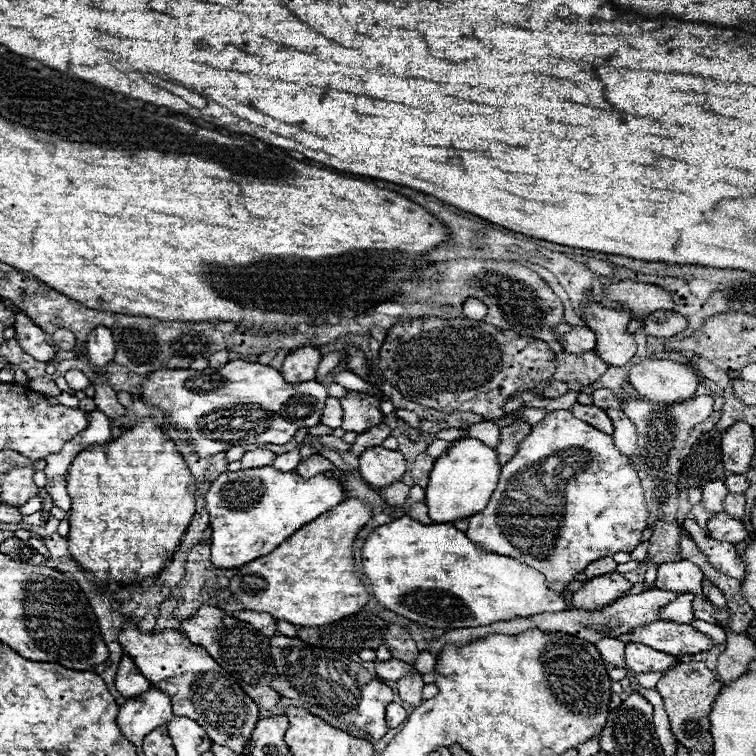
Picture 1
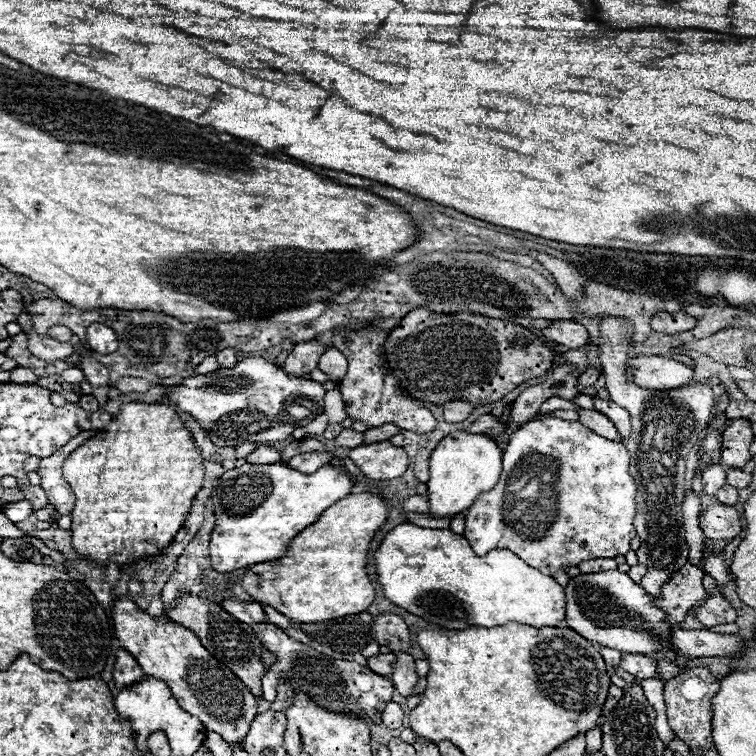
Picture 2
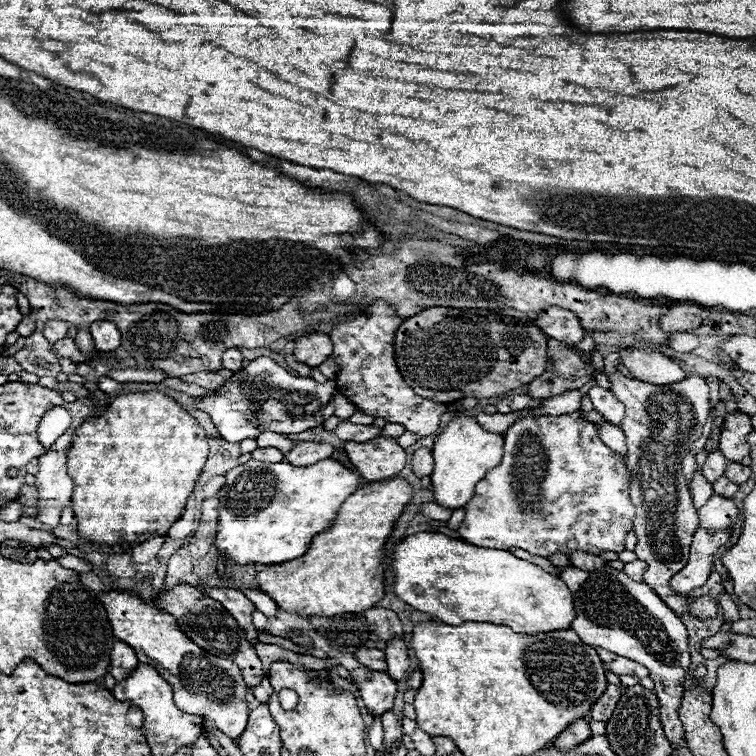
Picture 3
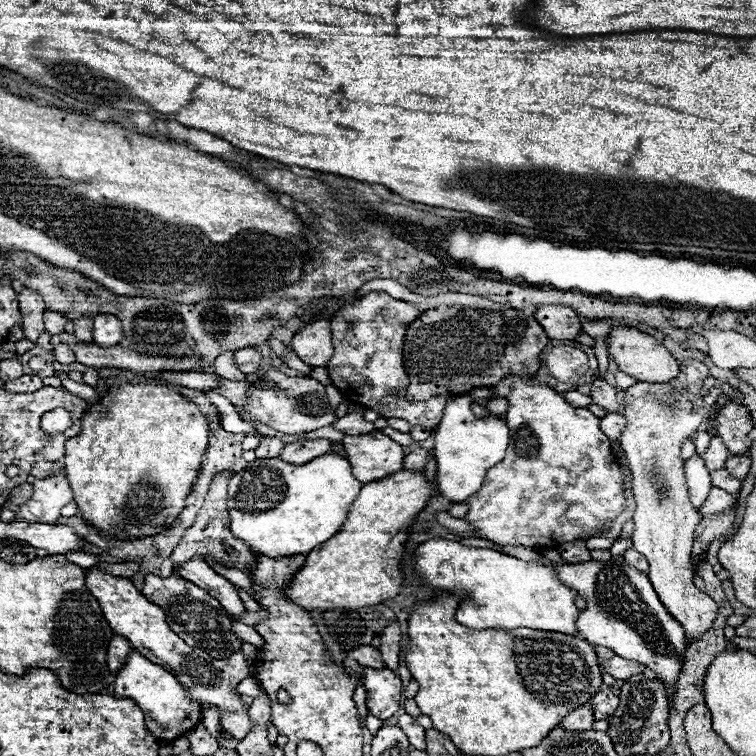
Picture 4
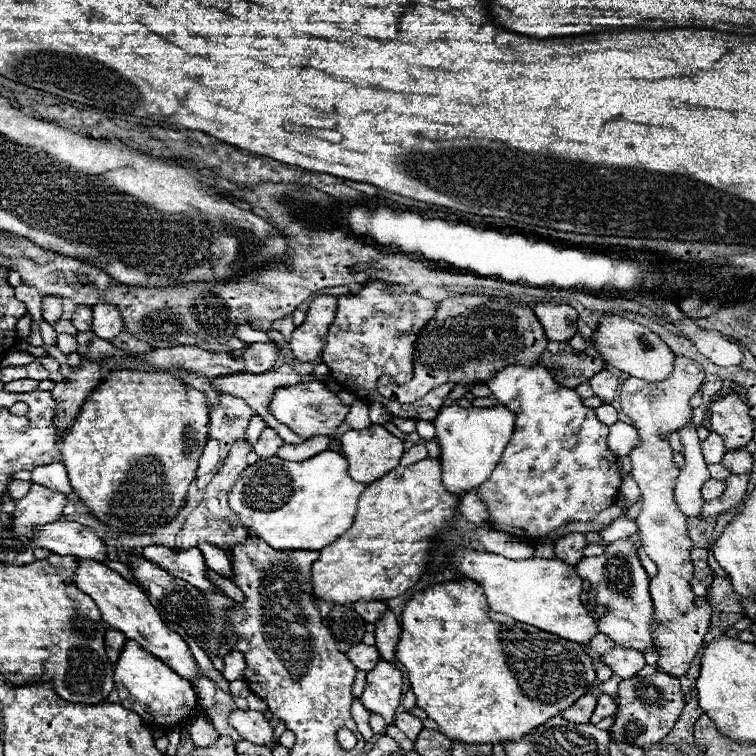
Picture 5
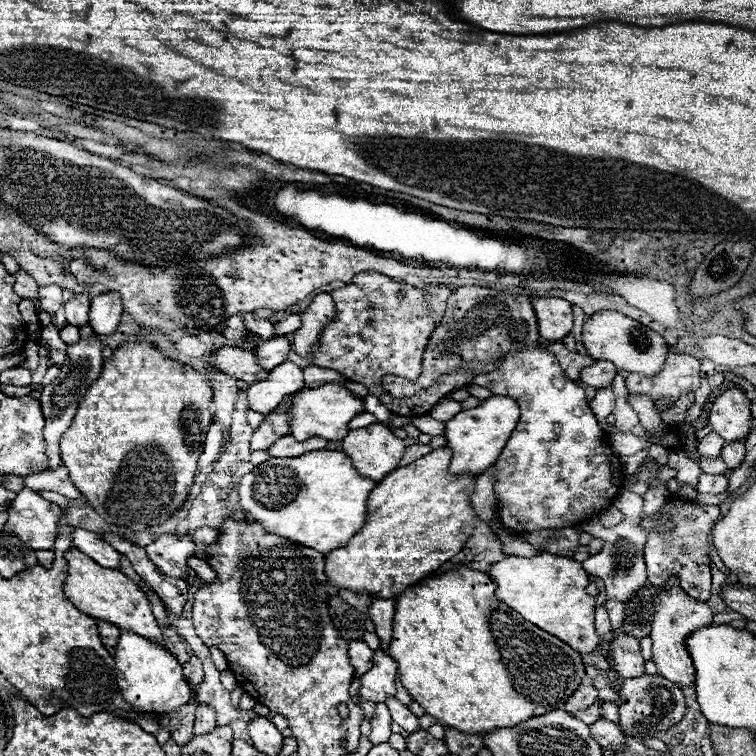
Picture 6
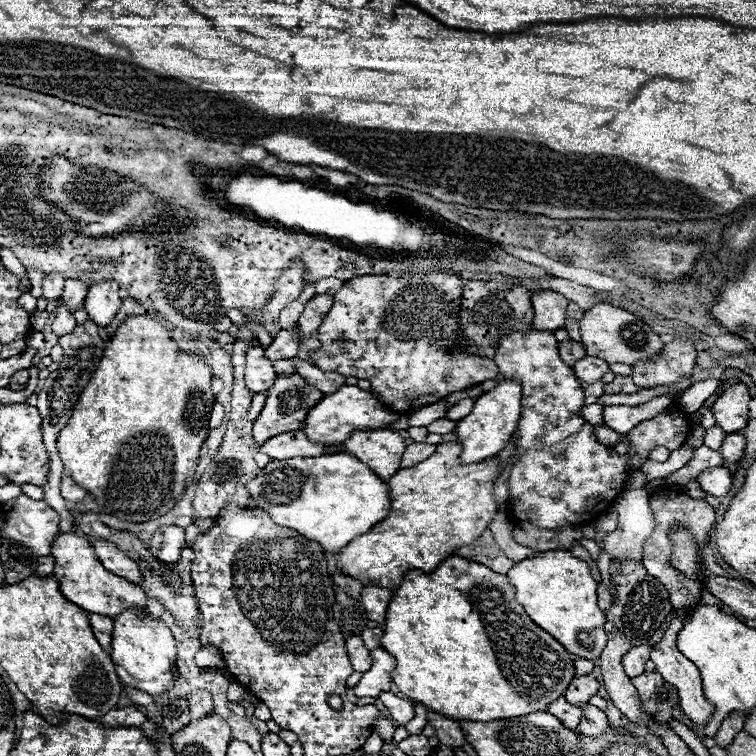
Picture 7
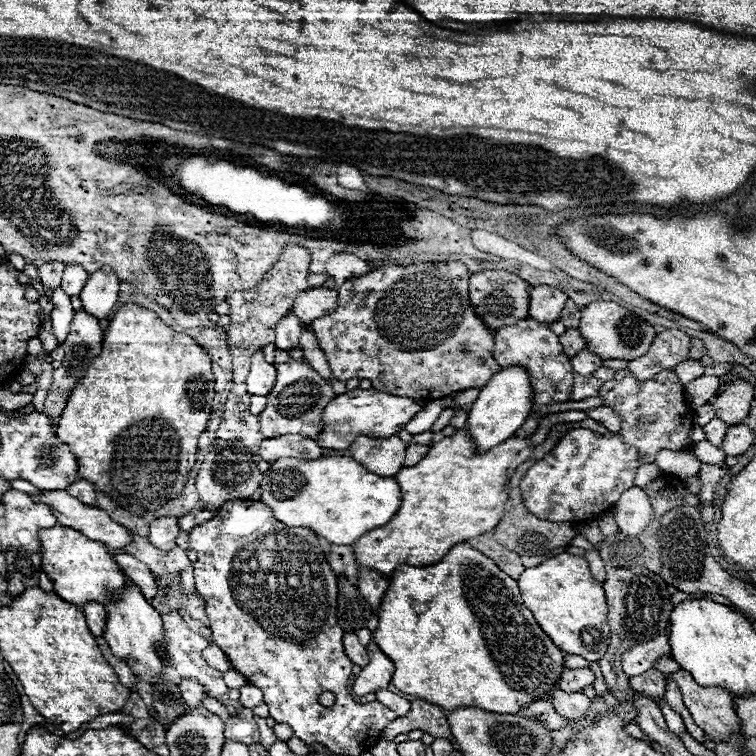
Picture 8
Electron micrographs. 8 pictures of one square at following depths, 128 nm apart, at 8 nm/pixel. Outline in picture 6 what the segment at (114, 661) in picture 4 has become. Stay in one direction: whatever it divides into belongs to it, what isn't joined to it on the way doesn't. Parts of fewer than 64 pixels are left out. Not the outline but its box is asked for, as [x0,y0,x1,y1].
[98,620,120,656]

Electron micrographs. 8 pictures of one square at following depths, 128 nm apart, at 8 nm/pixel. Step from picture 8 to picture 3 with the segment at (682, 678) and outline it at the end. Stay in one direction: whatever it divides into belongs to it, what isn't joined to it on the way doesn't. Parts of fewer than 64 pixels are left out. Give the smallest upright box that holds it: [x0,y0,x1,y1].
[608,372,718,618]

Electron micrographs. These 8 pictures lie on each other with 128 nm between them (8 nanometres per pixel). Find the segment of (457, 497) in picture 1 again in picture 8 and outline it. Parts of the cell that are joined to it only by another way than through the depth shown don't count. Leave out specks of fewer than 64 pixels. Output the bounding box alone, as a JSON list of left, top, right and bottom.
[466,366,530,454]

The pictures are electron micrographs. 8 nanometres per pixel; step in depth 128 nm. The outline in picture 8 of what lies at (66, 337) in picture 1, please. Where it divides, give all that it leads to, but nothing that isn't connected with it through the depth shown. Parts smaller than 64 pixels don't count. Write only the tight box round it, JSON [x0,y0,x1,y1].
[38,262,64,290]

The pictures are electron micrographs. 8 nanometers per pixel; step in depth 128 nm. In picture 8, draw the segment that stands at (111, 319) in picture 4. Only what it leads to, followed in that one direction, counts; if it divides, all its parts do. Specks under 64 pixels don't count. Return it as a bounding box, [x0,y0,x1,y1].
[80,268,120,320]

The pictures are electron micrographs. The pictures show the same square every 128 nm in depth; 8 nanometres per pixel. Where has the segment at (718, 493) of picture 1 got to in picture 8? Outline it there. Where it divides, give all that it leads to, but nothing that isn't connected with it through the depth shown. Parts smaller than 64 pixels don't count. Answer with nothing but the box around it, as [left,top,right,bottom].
[704,418,728,446]

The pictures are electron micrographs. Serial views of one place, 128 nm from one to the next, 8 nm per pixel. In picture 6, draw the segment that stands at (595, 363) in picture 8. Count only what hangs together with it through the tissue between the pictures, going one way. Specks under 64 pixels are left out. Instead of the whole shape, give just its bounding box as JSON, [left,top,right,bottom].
[580,360,616,390]

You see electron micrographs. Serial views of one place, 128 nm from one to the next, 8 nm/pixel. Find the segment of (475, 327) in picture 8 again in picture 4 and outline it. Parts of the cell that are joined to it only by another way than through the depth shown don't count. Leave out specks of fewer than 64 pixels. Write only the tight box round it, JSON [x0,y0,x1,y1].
[326,292,448,430]

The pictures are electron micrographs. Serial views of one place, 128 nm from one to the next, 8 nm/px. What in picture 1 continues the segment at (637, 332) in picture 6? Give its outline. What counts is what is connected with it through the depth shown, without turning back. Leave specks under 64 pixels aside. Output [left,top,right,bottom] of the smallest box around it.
[630,360,698,404]

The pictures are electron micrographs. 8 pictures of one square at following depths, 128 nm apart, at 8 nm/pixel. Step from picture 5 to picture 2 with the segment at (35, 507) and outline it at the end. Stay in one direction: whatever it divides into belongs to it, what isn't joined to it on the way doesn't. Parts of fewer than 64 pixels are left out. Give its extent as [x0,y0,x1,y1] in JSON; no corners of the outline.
[36,430,98,514]

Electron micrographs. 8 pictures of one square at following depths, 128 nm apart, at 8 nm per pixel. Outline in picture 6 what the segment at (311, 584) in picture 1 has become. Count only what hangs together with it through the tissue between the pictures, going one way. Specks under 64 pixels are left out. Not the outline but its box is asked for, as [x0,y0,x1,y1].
[324,448,478,598]

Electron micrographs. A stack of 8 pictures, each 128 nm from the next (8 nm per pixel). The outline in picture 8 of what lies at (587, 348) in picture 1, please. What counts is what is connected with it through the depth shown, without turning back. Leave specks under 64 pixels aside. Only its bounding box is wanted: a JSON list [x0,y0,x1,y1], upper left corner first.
[530,286,568,324]

